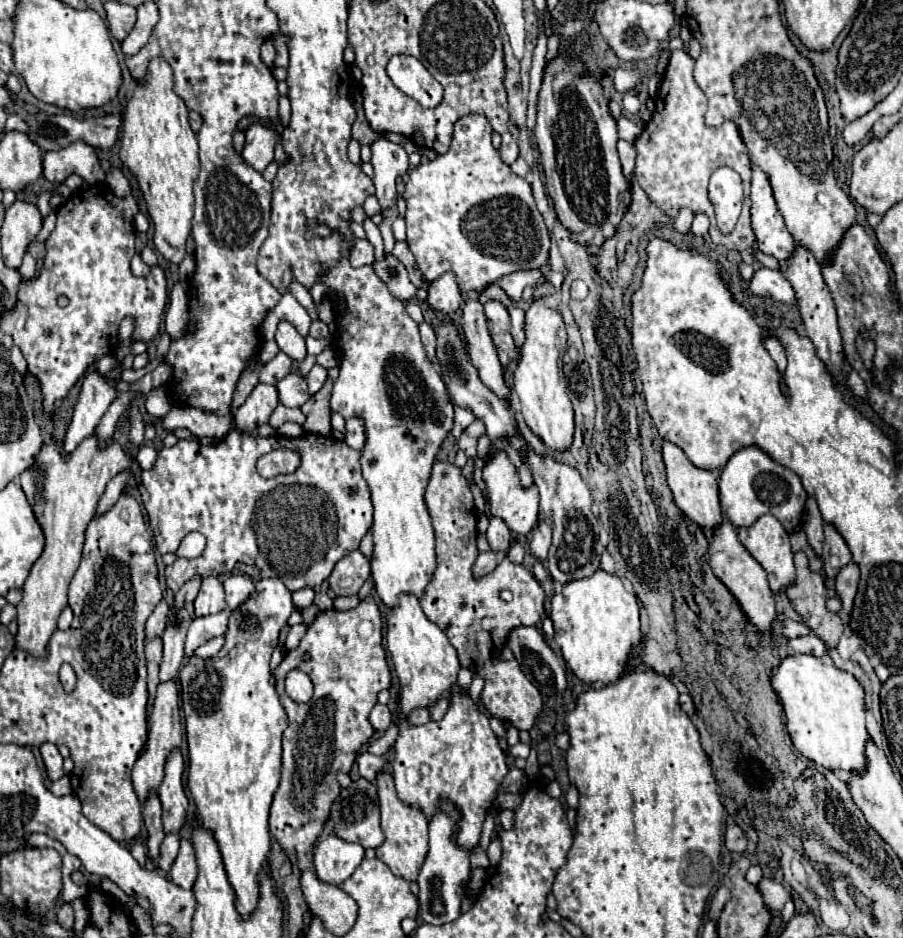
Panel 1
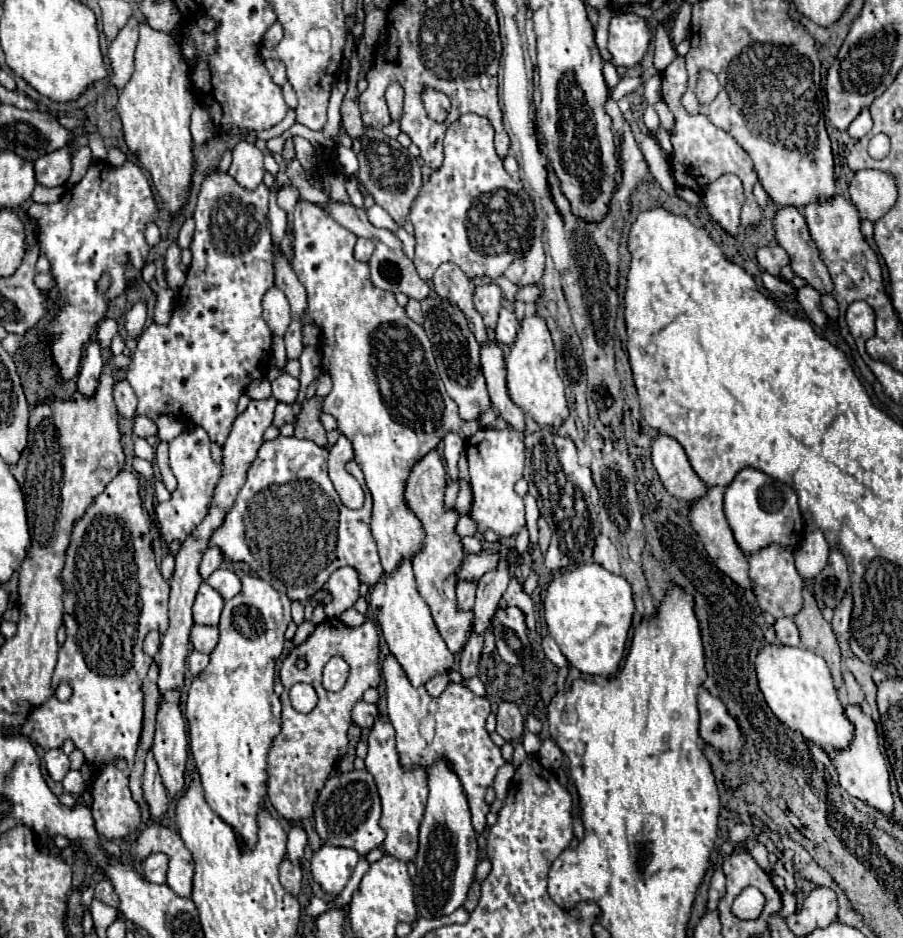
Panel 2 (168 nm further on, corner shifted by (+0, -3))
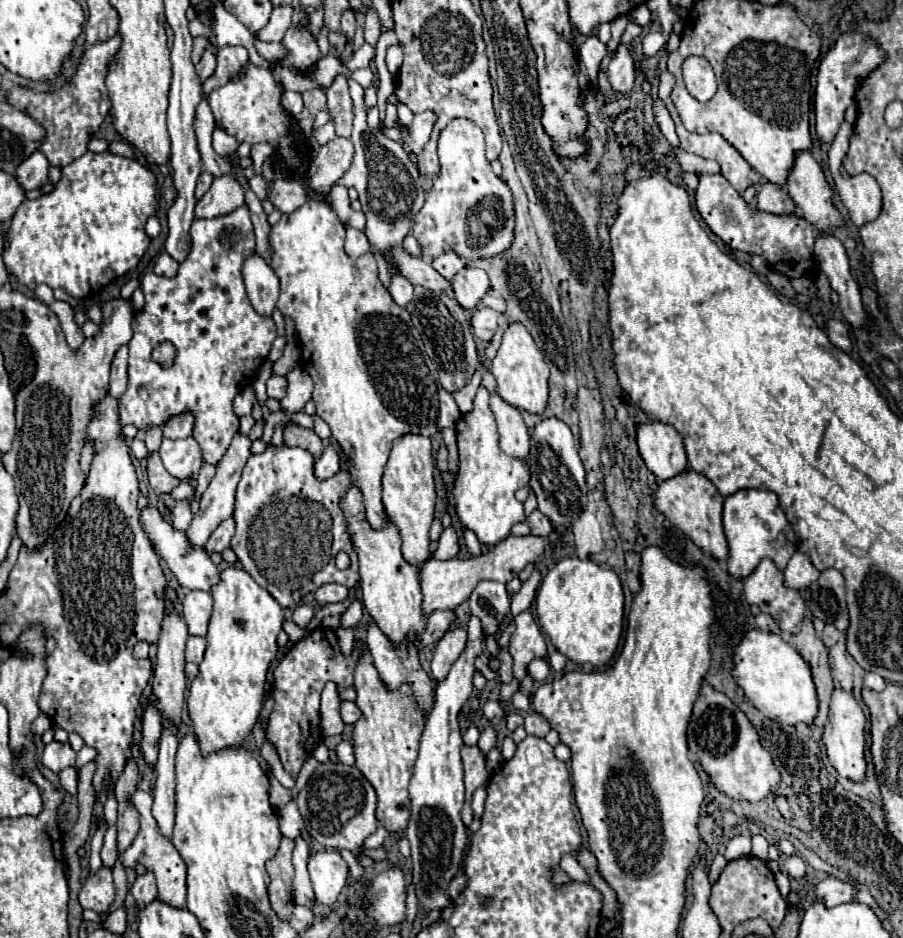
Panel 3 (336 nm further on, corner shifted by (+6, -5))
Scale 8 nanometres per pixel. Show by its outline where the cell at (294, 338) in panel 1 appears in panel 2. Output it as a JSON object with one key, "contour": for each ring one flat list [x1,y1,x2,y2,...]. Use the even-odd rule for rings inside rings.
{"contour":[[270,287,262,299,262,317,274,335,284,335,290,325,290,303,278,287]]}

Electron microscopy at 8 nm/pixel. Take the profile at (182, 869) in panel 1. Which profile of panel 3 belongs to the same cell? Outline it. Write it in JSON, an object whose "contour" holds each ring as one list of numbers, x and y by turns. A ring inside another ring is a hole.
{"contour":[[136,789,132,801,134,801,136,809,140,811,140,833,136,835,134,843,126,851,122,851,122,855,120,855,122,865,126,869,134,869,138,865,142,865,146,869,152,869,154,875,156,875,156,881,158,881,158,897,164,903,172,905,172,907,186,907,186,863,180,857,180,853,176,851,176,847,172,845,172,841,166,839,158,831,158,823,156,823,156,819,150,813,150,809,152,809,152,795,148,791]]}

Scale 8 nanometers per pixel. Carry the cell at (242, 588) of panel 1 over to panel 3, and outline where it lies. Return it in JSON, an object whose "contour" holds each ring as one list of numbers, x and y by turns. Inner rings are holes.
{"contour":[[140,495,140,501,138,501,138,507,140,507,140,521,142,521,142,527,148,535,148,539,152,541,156,553,166,561,166,565,170,567,170,571,174,573,174,577,178,579,178,583,186,589,200,589,200,591,210,591,214,587,214,583,218,583,220,579,220,571,218,567,210,561,210,557,206,555,206,551,202,549,196,549,196,547,190,547,188,541,186,541,186,535,180,533,180,531,174,531,172,525,164,519,164,515,156,509,156,507,150,507,148,505,148,499,144,495]]}

